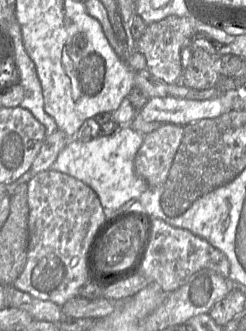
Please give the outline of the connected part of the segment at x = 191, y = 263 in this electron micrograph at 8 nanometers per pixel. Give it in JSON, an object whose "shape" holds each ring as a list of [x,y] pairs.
{"shape":[[[152,218],[152,235],[140,273],[158,285],[165,293],[182,286],[194,273],[202,269],[211,270],[229,277],[229,262],[224,253],[189,230],[176,228],[158,218]]]}

